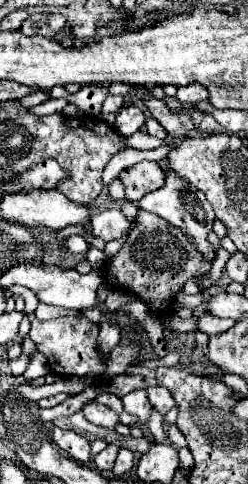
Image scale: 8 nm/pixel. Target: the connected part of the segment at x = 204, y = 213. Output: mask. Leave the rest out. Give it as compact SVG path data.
M167 165L167 169L165 169L165 185L157 191L147 193L139 201L139 207L145 211L151 211L151 213L157 213L171 225L177 225L179 229L183 229L187 233L187 237L191 239L191 243L203 253L203 257L215 259L215 249L207 243L207 233L211 231L211 225L215 221L215 211L213 211L211 203L207 201L205 193L197 191L189 181L179 179L179 175L171 169L171 165Z

